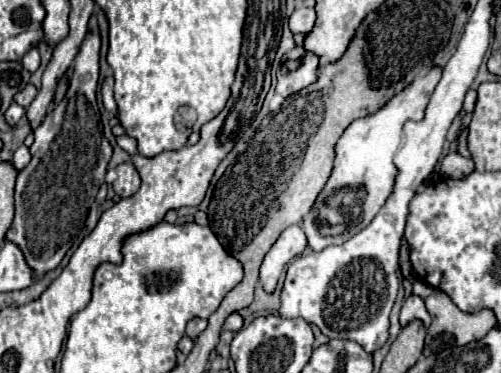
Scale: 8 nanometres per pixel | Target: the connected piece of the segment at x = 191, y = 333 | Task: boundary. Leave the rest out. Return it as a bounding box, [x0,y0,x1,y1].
[185,318,207,340]

